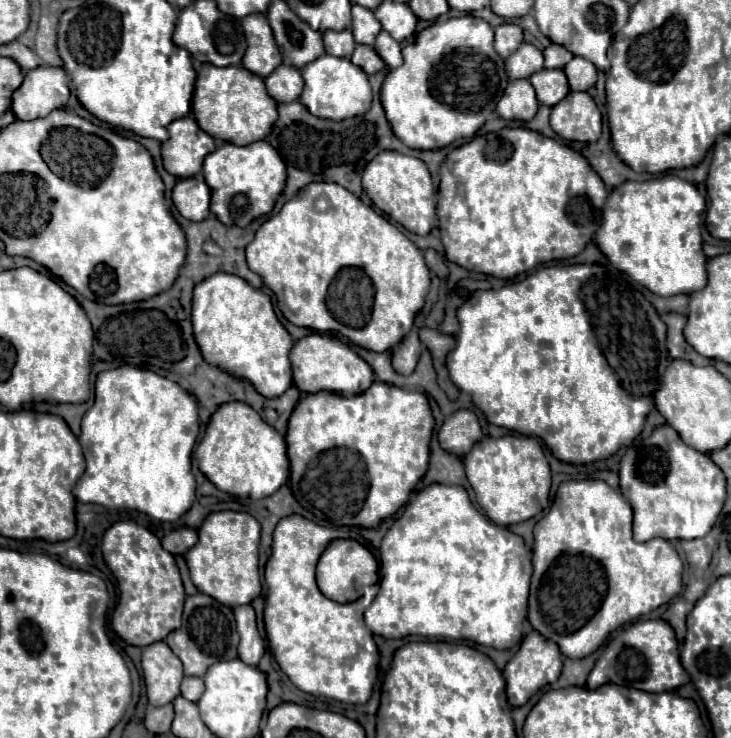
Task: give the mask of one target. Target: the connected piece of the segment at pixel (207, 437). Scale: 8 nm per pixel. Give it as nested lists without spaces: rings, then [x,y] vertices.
[[[239,400],[221,404],[211,416],[203,438],[197,444],[196,441],[191,450],[191,472],[197,468],[219,490],[231,496],[259,500],[271,496],[289,478],[285,438],[249,404]]]

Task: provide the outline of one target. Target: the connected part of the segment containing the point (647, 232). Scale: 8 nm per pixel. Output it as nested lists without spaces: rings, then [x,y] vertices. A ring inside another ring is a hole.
[[[661,176],[647,182],[623,182],[613,188],[605,206],[603,206],[603,224],[595,234],[595,244],[609,258],[609,262],[629,274],[635,282],[645,286],[657,296],[675,296],[675,294],[691,294],[695,290],[703,290],[707,284],[705,270],[705,254],[701,248],[701,216],[705,210],[705,198],[699,190],[677,176]]]

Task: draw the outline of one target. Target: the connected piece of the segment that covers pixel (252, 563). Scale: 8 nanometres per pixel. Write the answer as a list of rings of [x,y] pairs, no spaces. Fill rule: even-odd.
[[[211,512],[199,526],[197,544],[185,554],[191,580],[199,592],[227,606],[249,604],[261,594],[259,578],[259,522],[247,512]]]

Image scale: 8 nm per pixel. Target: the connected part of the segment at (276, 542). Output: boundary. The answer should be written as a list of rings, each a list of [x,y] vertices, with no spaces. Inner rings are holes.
[[[299,514],[279,520],[279,524],[273,532],[271,556],[265,566],[265,582],[267,582],[265,630],[267,630],[267,640],[269,640],[269,646],[273,650],[277,664],[299,690],[313,694],[313,696],[335,698],[339,702],[365,704],[369,700],[373,684],[377,680],[380,654],[375,646],[371,630],[365,626],[363,612],[367,610],[371,600],[377,596],[377,586],[369,586],[369,598],[363,596],[351,604],[337,604],[319,592],[319,588],[315,584],[315,566],[317,566],[317,560],[319,560],[321,552],[325,550],[325,546],[335,538],[351,538],[351,534],[347,534],[343,530],[319,526]]]

